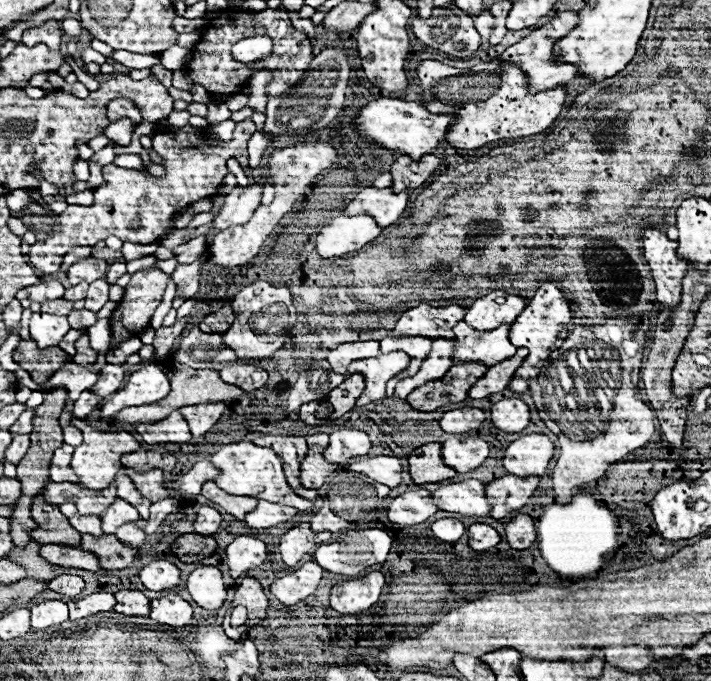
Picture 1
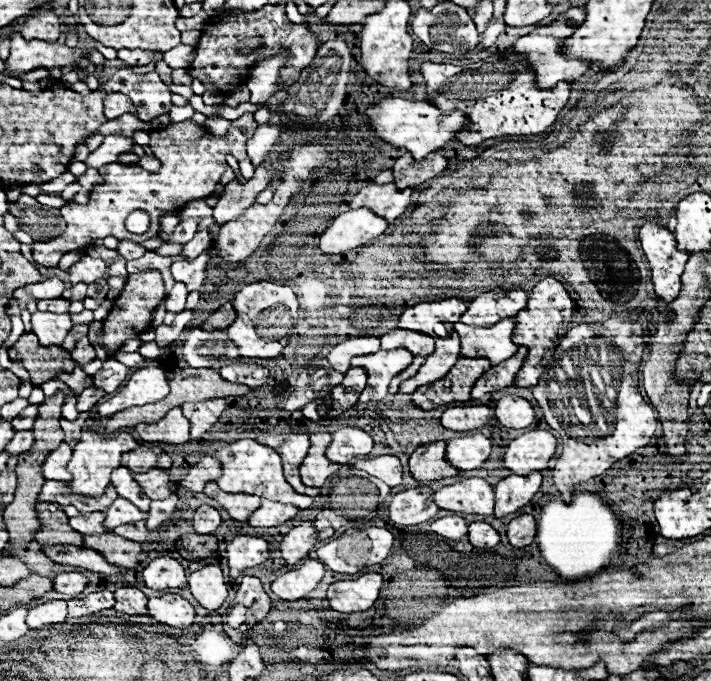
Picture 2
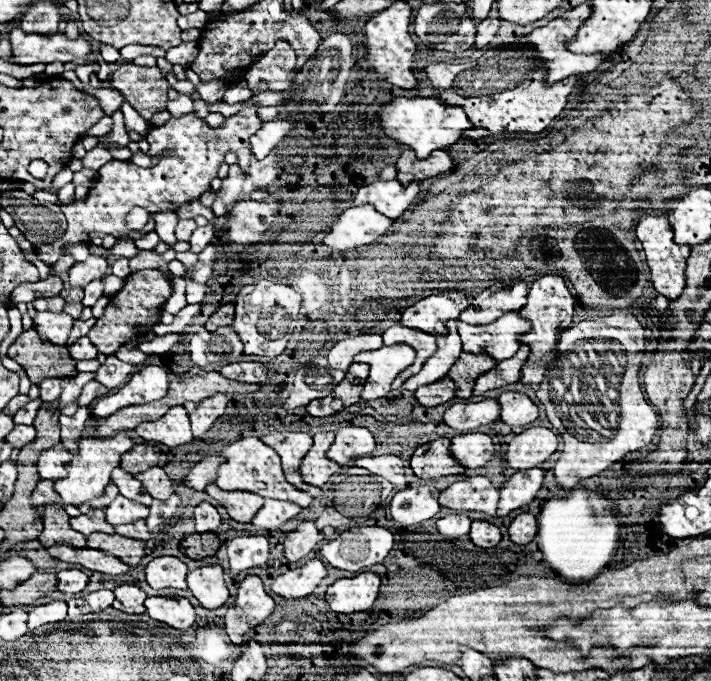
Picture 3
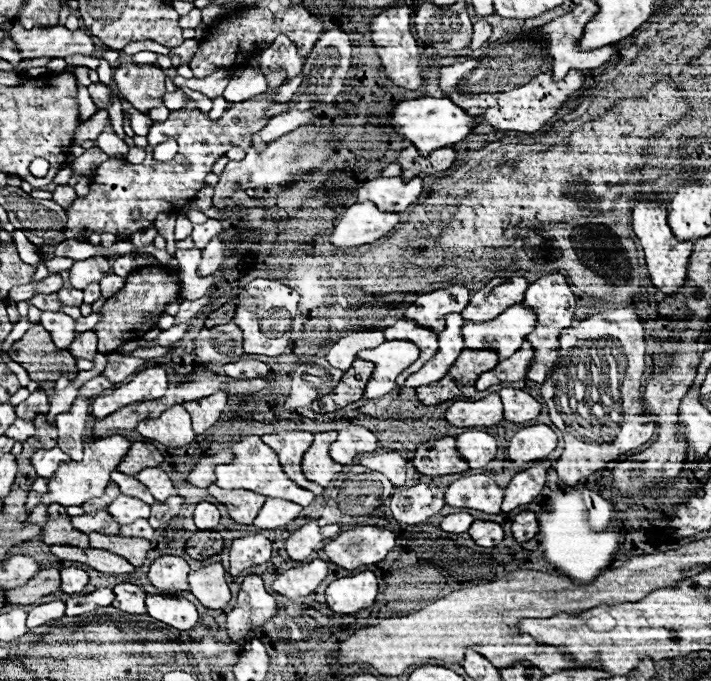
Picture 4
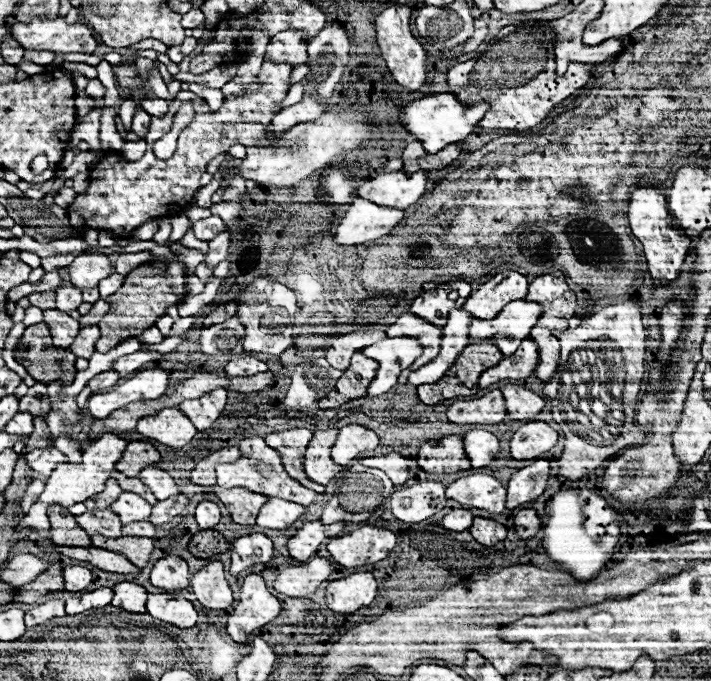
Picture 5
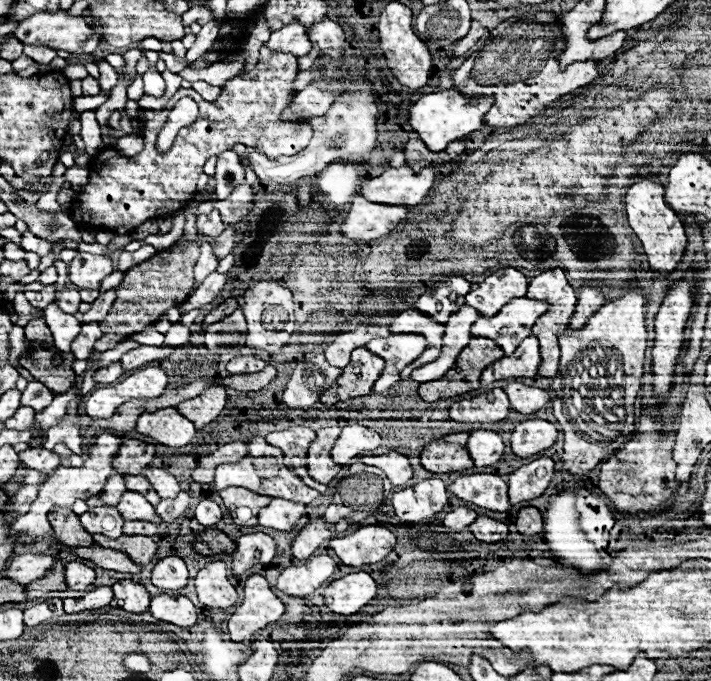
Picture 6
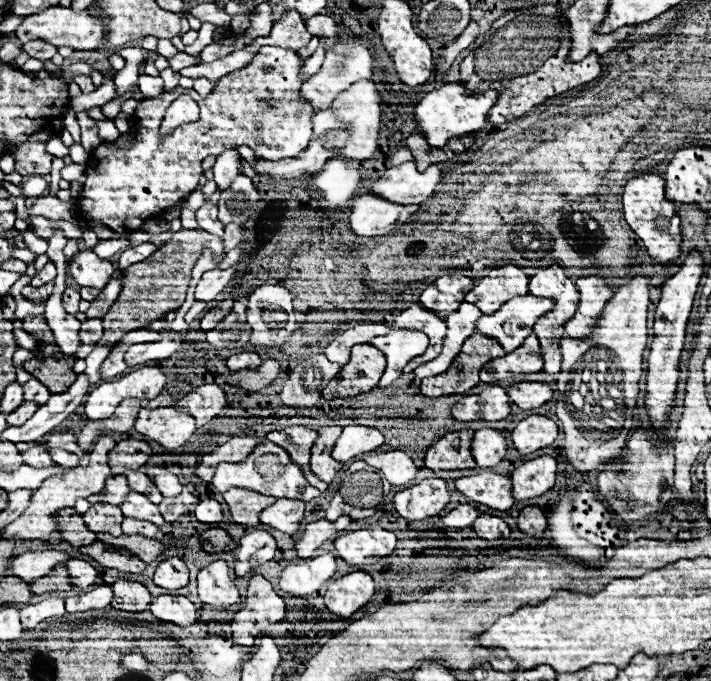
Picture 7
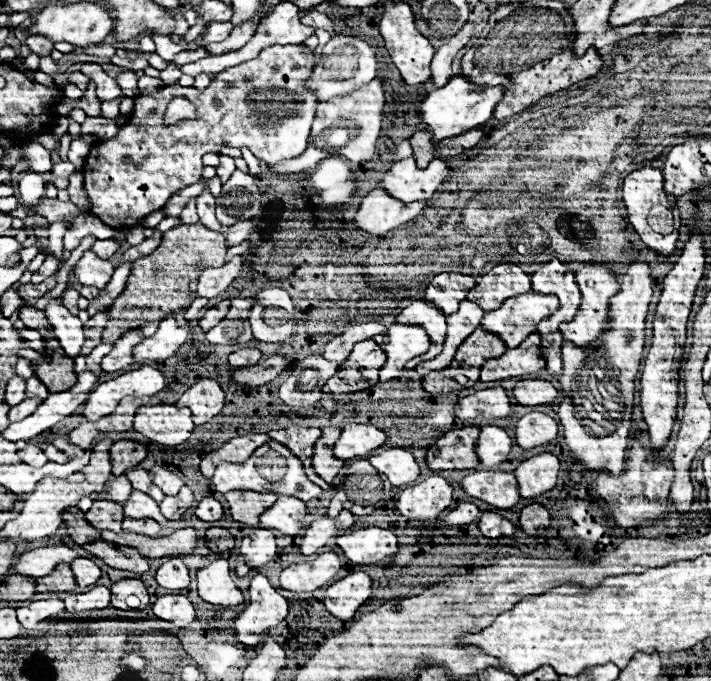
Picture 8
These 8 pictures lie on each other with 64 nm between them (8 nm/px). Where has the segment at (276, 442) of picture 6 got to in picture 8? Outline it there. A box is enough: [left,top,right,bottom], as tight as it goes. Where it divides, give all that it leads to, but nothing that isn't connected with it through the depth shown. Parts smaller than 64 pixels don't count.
[268,426,330,490]

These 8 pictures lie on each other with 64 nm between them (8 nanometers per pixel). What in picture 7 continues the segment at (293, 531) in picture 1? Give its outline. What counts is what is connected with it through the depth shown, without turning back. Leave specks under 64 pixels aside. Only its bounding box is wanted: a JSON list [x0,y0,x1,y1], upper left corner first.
[296,520,346,558]

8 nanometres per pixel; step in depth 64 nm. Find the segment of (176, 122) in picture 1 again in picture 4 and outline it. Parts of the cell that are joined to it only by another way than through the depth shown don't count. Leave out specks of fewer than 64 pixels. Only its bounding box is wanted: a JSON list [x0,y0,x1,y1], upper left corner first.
[164,90,188,110]

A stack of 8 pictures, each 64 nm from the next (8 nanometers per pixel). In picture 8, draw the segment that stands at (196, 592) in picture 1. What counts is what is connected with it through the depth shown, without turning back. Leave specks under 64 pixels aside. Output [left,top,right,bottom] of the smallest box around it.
[198,558,242,606]

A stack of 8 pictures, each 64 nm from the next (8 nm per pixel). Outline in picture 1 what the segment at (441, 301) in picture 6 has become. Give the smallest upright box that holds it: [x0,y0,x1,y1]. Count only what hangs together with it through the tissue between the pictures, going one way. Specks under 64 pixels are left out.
[390,304,464,338]

